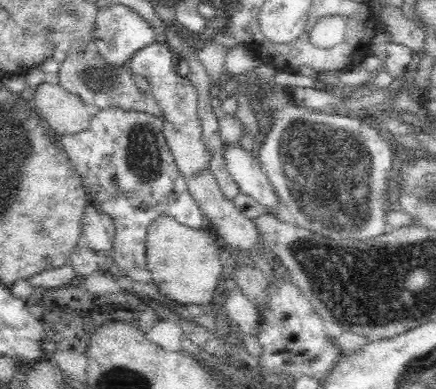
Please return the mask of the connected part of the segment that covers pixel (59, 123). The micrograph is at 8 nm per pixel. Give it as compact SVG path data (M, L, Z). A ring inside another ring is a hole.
M46 82L35 87L31 106L42 121L60 135L84 131L94 111L60 84Z

